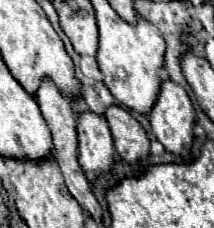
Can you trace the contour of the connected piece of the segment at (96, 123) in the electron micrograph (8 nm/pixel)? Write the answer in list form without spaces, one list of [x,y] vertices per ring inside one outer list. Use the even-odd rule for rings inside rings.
[[[90,110],[80,112],[78,118],[78,160],[88,180],[108,172],[114,164],[114,142],[104,116]]]

